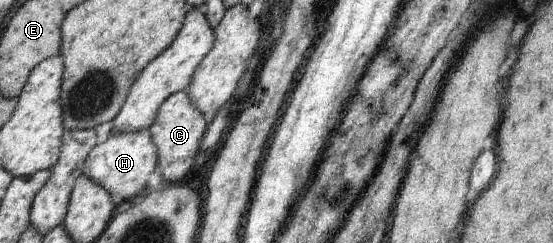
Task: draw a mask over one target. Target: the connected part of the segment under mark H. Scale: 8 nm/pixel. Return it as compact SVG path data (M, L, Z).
M150 129L134 133L113 133L91 151L85 163L84 174L96 180L97 184L111 194L121 196L127 204L133 197L145 192L147 178L155 172L159 159Z

